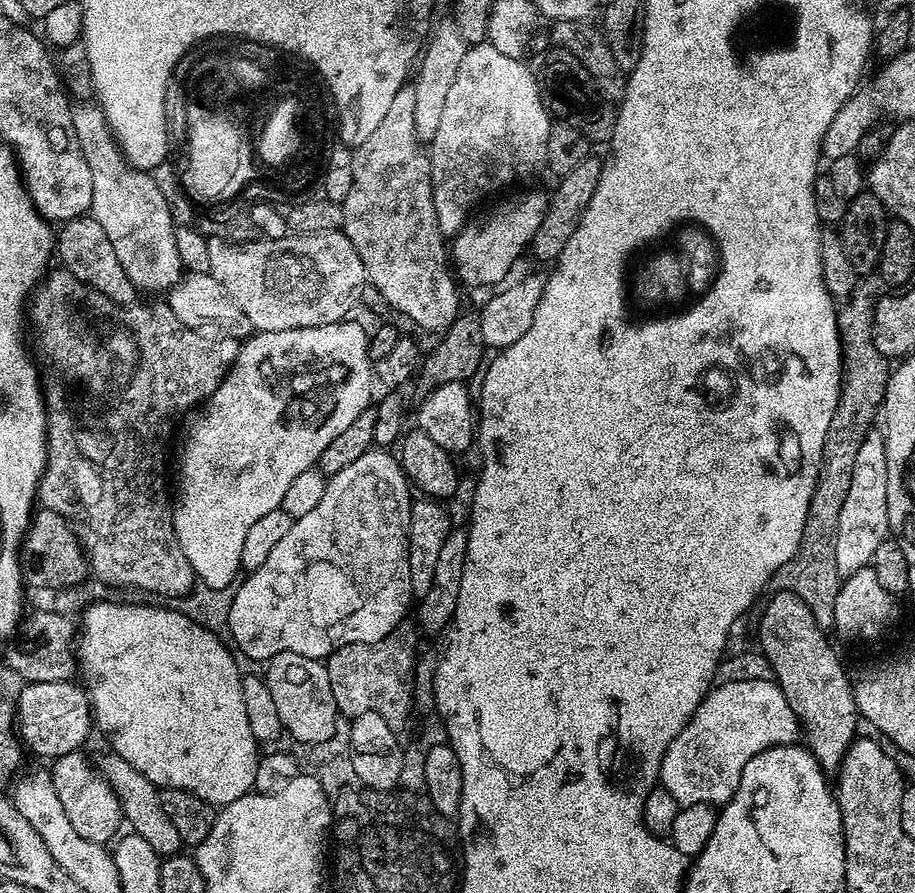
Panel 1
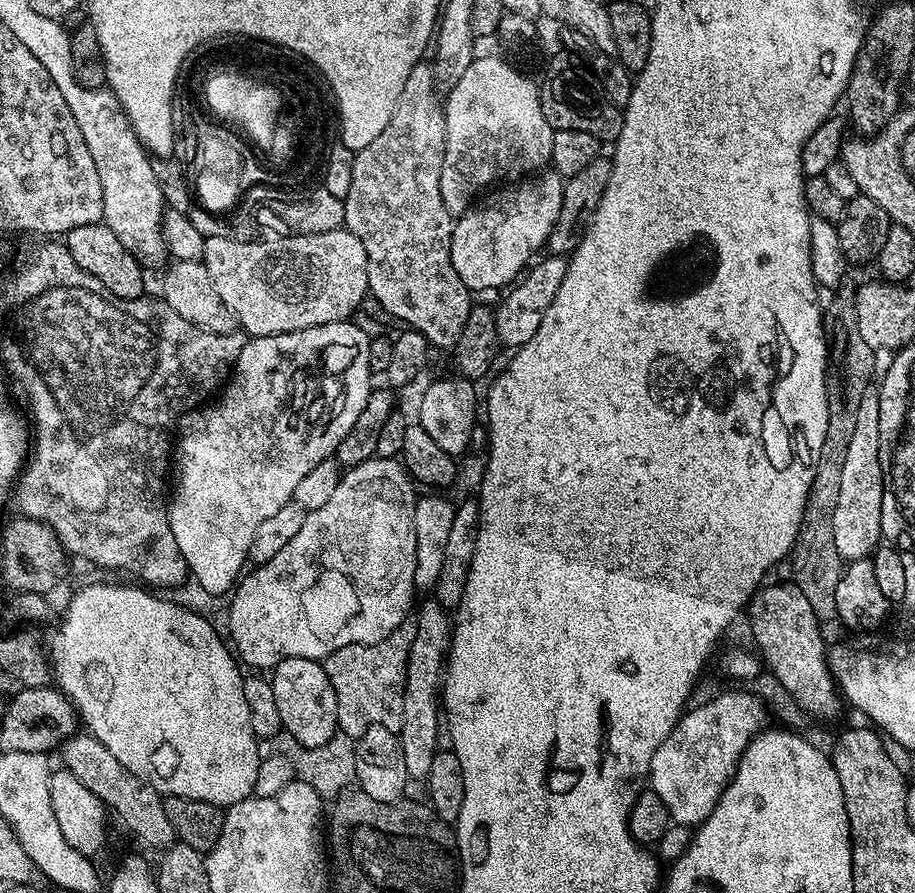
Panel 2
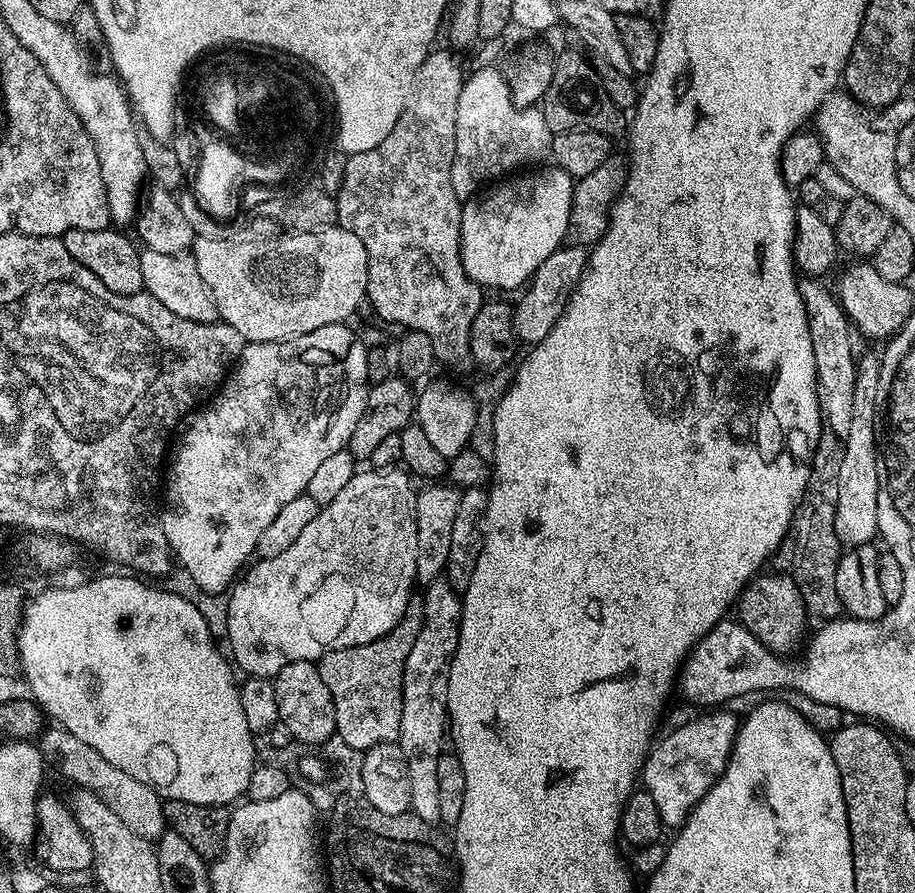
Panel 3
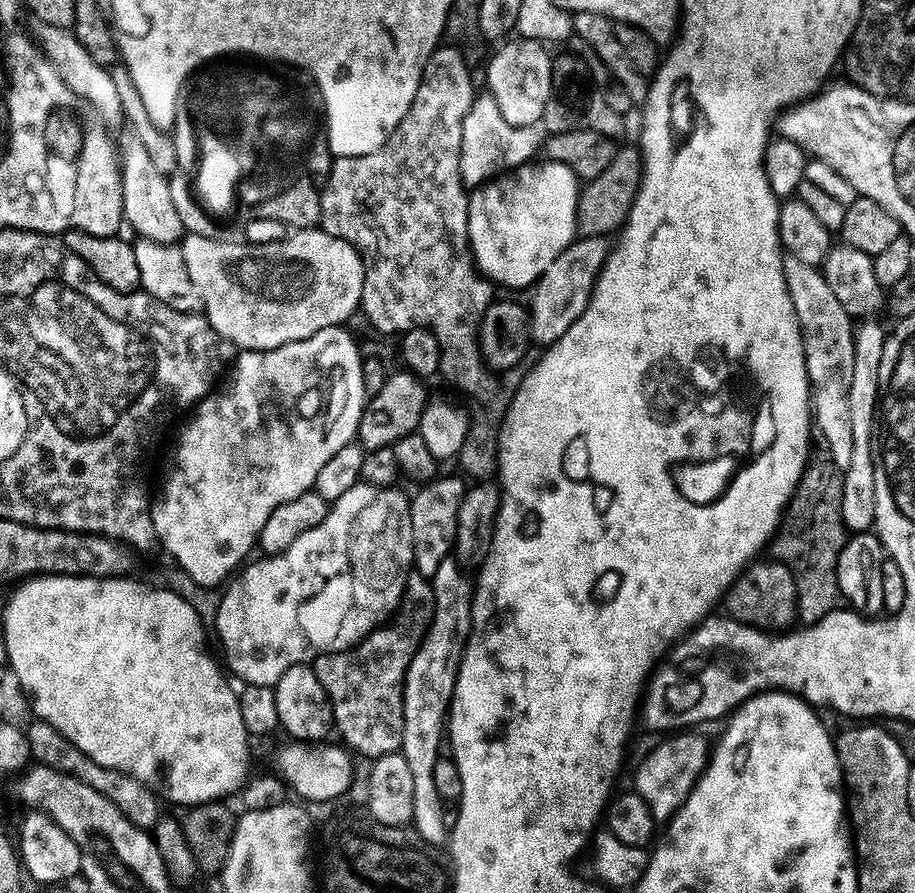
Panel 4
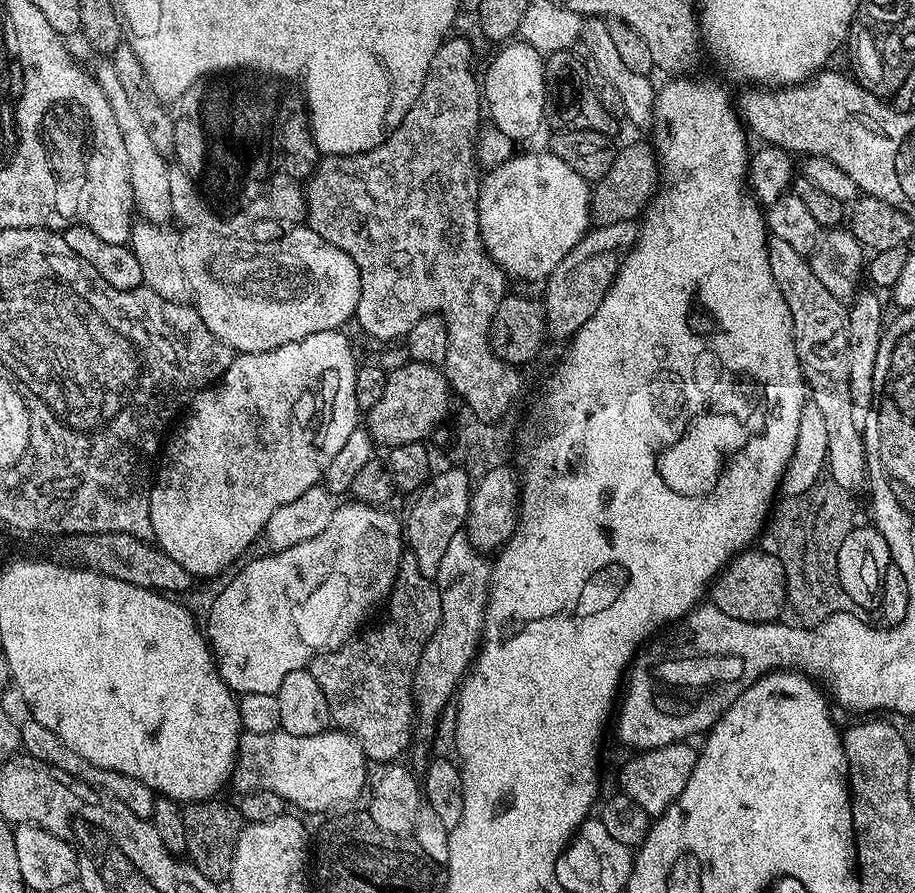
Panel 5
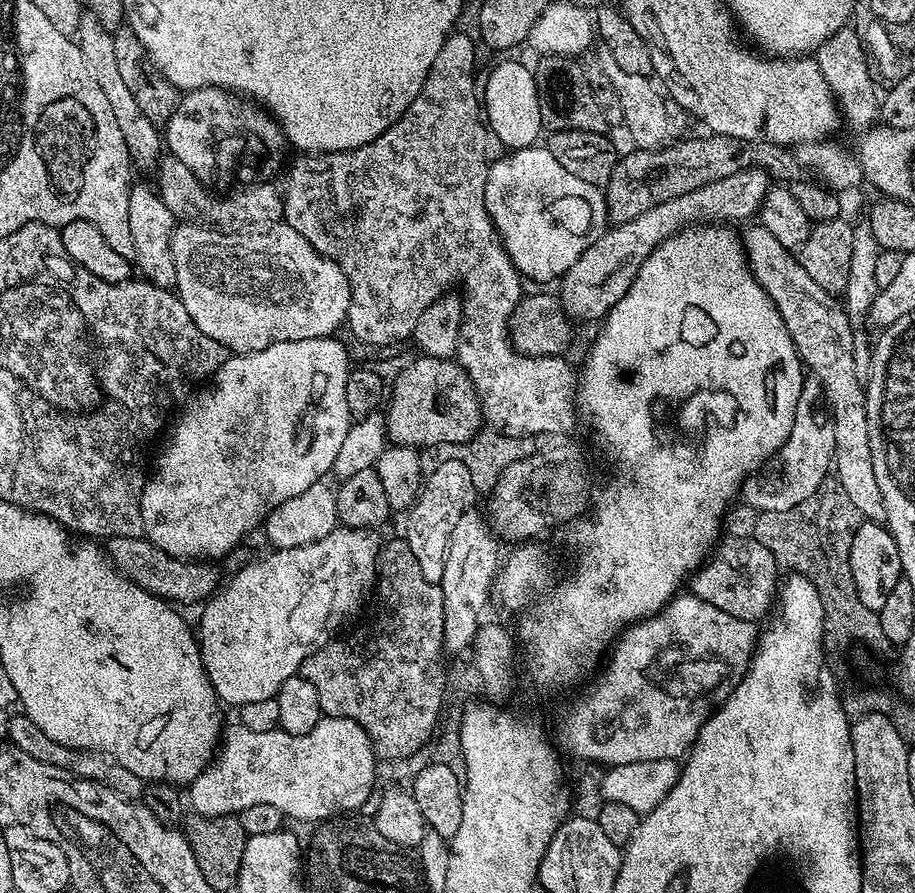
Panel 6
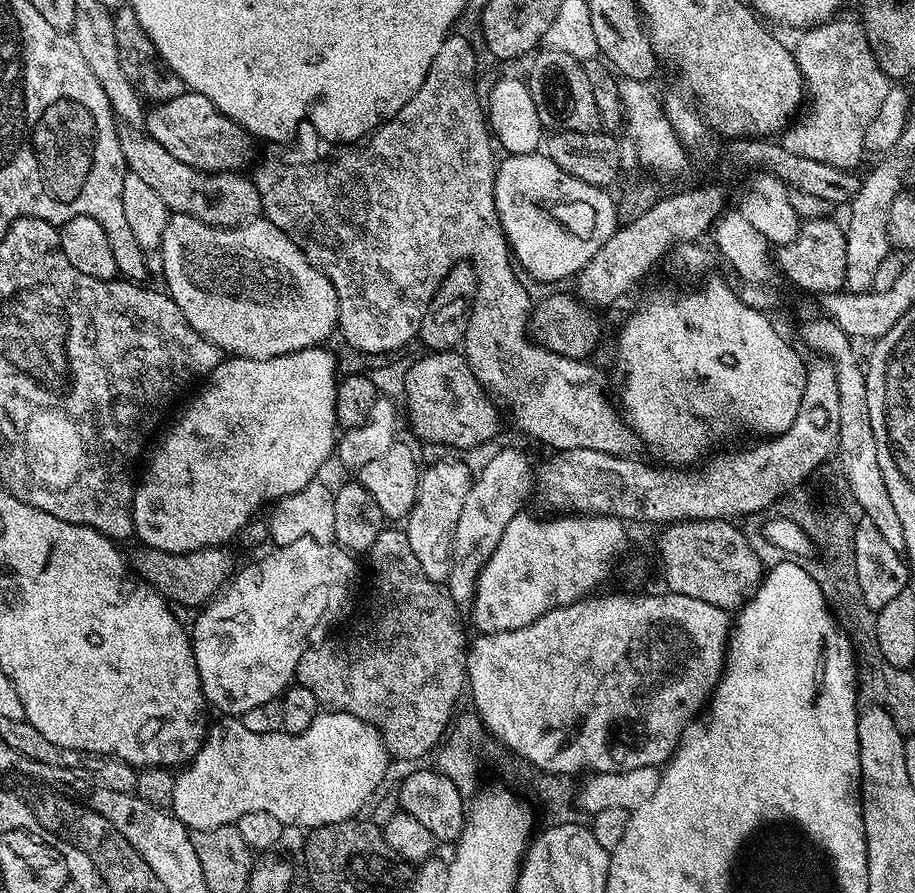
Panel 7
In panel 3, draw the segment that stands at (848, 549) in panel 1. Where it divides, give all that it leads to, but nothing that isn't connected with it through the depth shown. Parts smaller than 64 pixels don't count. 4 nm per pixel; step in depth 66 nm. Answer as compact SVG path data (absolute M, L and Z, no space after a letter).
M868 352L856 361L854 378L854 415L850 430L842 437L844 457L842 471L838 473L838 510L834 530L841 545L870 544L878 536L878 462L876 461L876 425L878 423L878 382L880 356Z

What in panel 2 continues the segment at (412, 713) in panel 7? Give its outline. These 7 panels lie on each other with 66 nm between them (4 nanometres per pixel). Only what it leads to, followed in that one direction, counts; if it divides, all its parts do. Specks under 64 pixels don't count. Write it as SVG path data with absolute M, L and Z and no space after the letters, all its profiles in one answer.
M405 618L393 632L386 634L386 638L334 648L330 655L323 657L326 678L330 678L330 686L334 686L334 698L338 698L339 731L345 737L359 738L371 728L399 729L404 720L402 706L406 670L415 633L415 619Z

